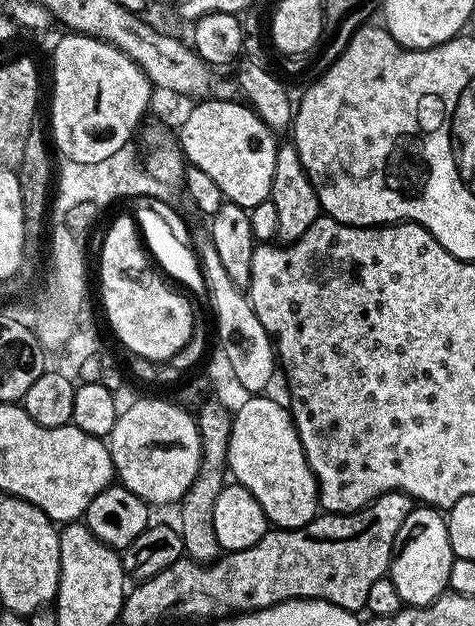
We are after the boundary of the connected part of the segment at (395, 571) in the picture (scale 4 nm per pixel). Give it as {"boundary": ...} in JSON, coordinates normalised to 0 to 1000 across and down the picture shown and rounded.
{"boundary":[[[912,810],[865,812],[859,829],[851,829],[834,855],[829,875],[817,919],[825,931],[834,931],[834,944],[842,944],[842,957],[857,968],[899,966],[941,946],[958,887],[952,867],[943,867],[939,827],[924,815]]]}

